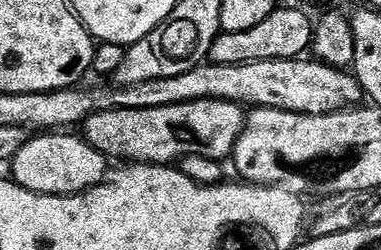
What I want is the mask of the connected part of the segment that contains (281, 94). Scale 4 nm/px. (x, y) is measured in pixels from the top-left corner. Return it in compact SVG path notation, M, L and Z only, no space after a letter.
M306 58L268 60L262 63L243 63L240 67L204 65L193 73L173 81L174 102L193 103L198 99L220 99L238 103L247 109L268 107L298 115L344 115L349 110L347 81L340 72L320 62L306 63Z

